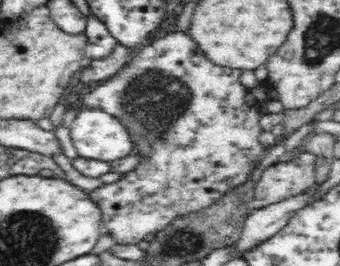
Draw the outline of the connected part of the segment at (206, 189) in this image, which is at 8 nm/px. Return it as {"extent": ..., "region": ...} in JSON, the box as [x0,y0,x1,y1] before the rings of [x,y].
{"extent":[81,31,267,244],"region":[[[176,31],[169,33],[163,38],[154,40],[136,51],[134,51],[125,63],[125,66],[117,72],[117,74],[107,80],[101,86],[97,86],[94,90],[88,92],[81,97],[83,104],[99,107],[105,112],[116,116],[121,122],[125,123],[131,131],[133,142],[136,144],[136,151],[143,154],[143,162],[133,172],[125,173],[122,180],[113,184],[105,184],[101,190],[91,192],[90,196],[101,211],[103,211],[103,220],[107,227],[107,232],[115,237],[117,244],[138,244],[149,233],[157,233],[171,226],[175,220],[181,220],[189,214],[197,214],[205,211],[205,208],[213,206],[215,202],[219,202],[225,194],[229,194],[231,190],[239,188],[249,180],[249,175],[255,170],[257,164],[265,158],[267,150],[261,145],[259,136],[263,134],[261,127],[261,118],[265,111],[262,103],[252,97],[250,90],[245,88],[241,83],[241,71],[237,69],[231,70],[229,67],[215,66],[205,58],[205,52],[199,48],[199,44],[189,36],[189,32]]]}

